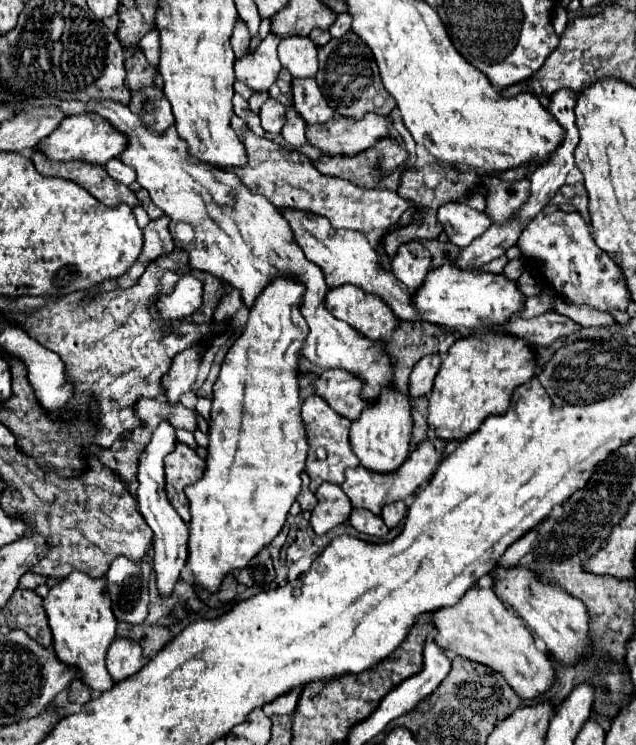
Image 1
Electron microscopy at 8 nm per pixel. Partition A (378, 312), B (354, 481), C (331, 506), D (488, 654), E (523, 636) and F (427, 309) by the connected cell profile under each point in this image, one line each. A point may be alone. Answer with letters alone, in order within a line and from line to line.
A
B
C
D E
F

